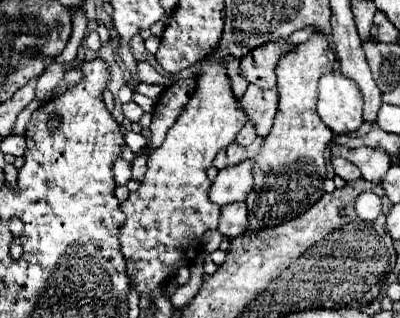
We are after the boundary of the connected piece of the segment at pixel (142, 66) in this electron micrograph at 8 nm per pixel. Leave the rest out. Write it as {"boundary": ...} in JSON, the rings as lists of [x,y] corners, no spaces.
{"boundary":[[[138,62],[138,74],[140,74],[140,80],[148,82],[148,84],[160,84],[164,88],[168,88],[170,84],[174,84],[168,76],[156,72],[148,62]]]}

